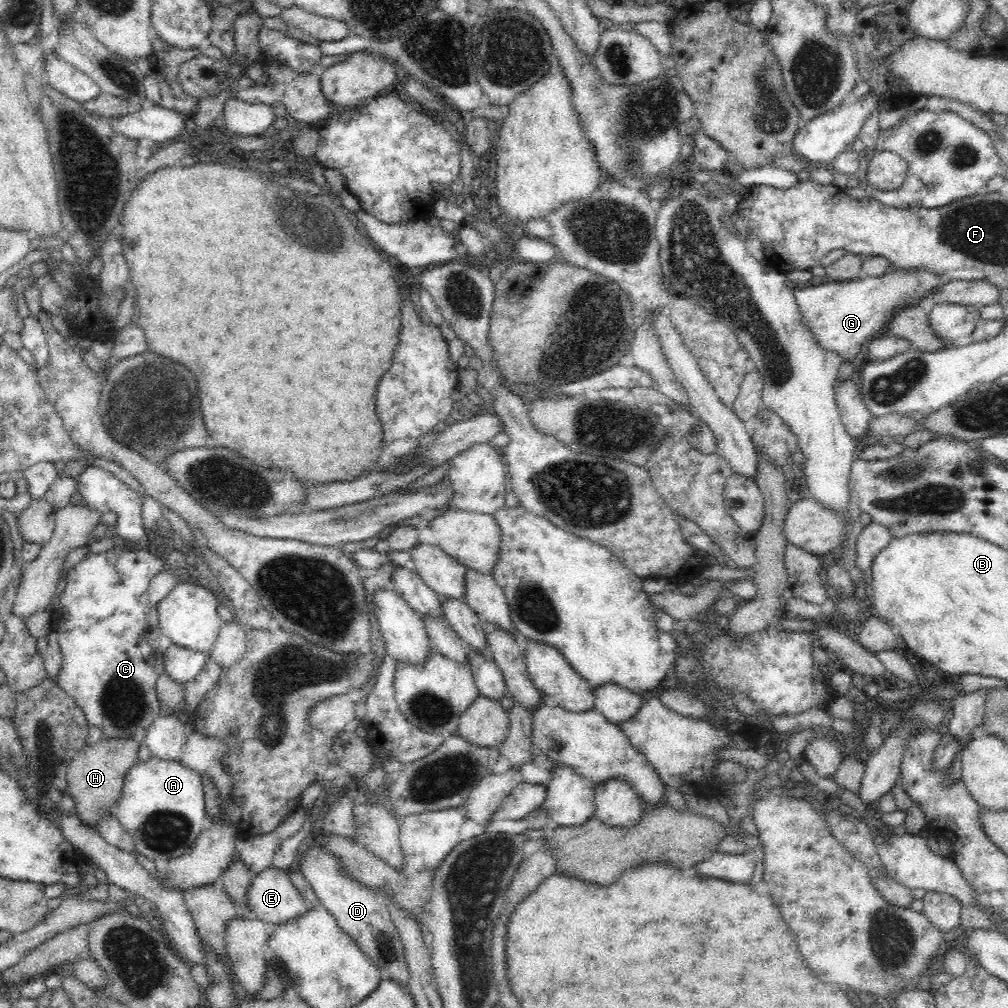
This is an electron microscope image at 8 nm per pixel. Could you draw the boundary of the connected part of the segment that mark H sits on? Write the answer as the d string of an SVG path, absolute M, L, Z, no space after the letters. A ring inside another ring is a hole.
M104 739L93 745L84 745L69 764L67 770L68 795L74 801L73 814L90 829L99 827L102 817L112 815L114 806L123 793L124 779L138 759L140 743L131 739Z

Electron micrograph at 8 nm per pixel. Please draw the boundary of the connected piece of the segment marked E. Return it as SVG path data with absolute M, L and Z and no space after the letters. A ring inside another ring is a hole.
M273 866L252 876L246 900L260 921L276 925L288 923L309 910L286 872Z

